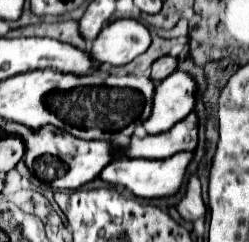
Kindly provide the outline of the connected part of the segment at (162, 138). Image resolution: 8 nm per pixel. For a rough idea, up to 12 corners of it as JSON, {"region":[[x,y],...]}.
{"region":[[198,114],[168,132],[132,136],[118,156],[162,160],[196,150]]}

